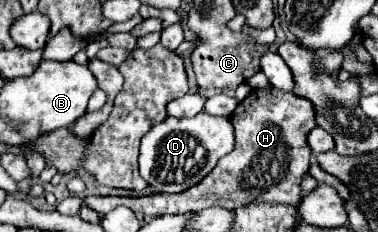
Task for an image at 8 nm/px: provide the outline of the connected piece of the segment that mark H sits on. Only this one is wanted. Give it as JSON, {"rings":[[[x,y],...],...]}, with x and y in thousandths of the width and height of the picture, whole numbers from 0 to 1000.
{"rings":[[[720,366],[698,384],[672,384],[656,401],[646,435],[630,444],[619,487],[608,496],[614,539],[624,556],[624,634],[608,668],[587,677],[577,711],[534,772],[524,797],[487,832],[444,841],[413,832],[397,849],[228,849],[222,875],[280,927],[307,892],[328,884],[354,918],[381,927],[460,927],[460,918],[503,918],[534,909],[545,892],[598,892],[630,901],[661,875],[762,875],[788,892],[799,858],[794,780],[820,711],[820,634],[810,616],[810,582],[836,547],[831,461],[815,427],[783,418],[778,401],[757,401],[746,384],[725,384]]]}

